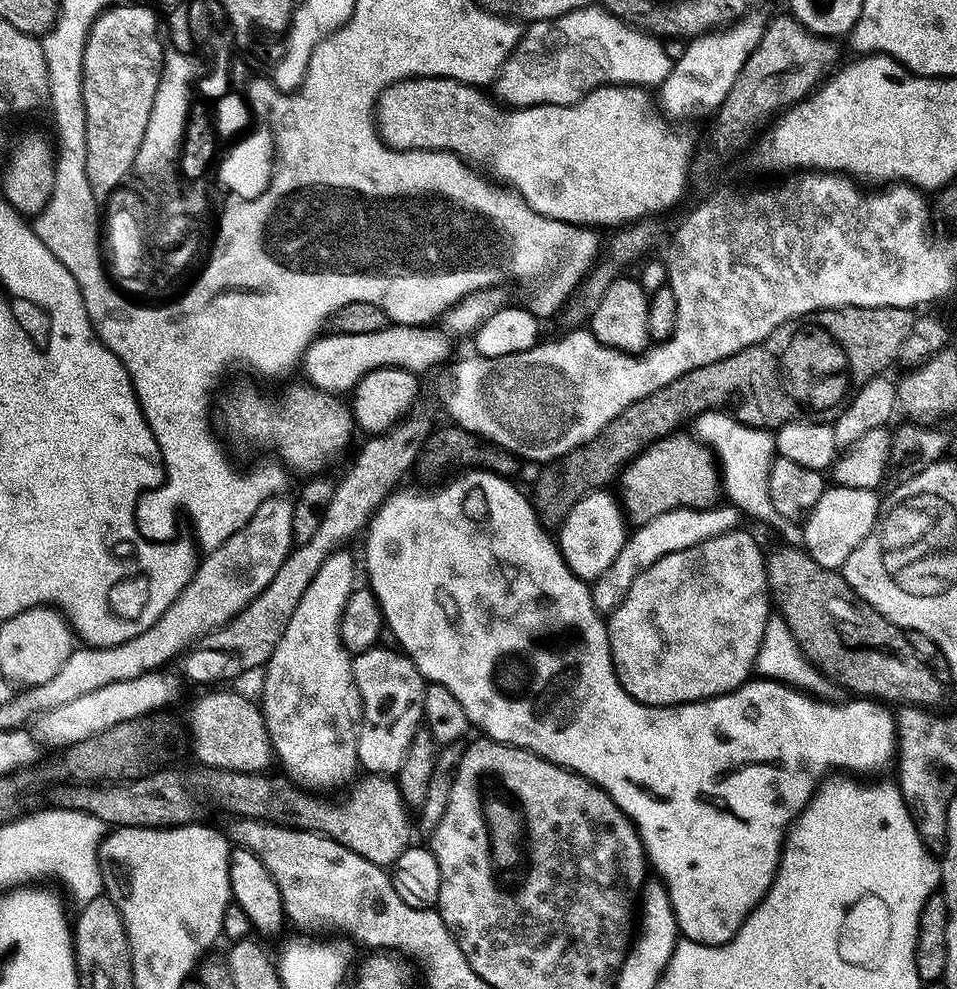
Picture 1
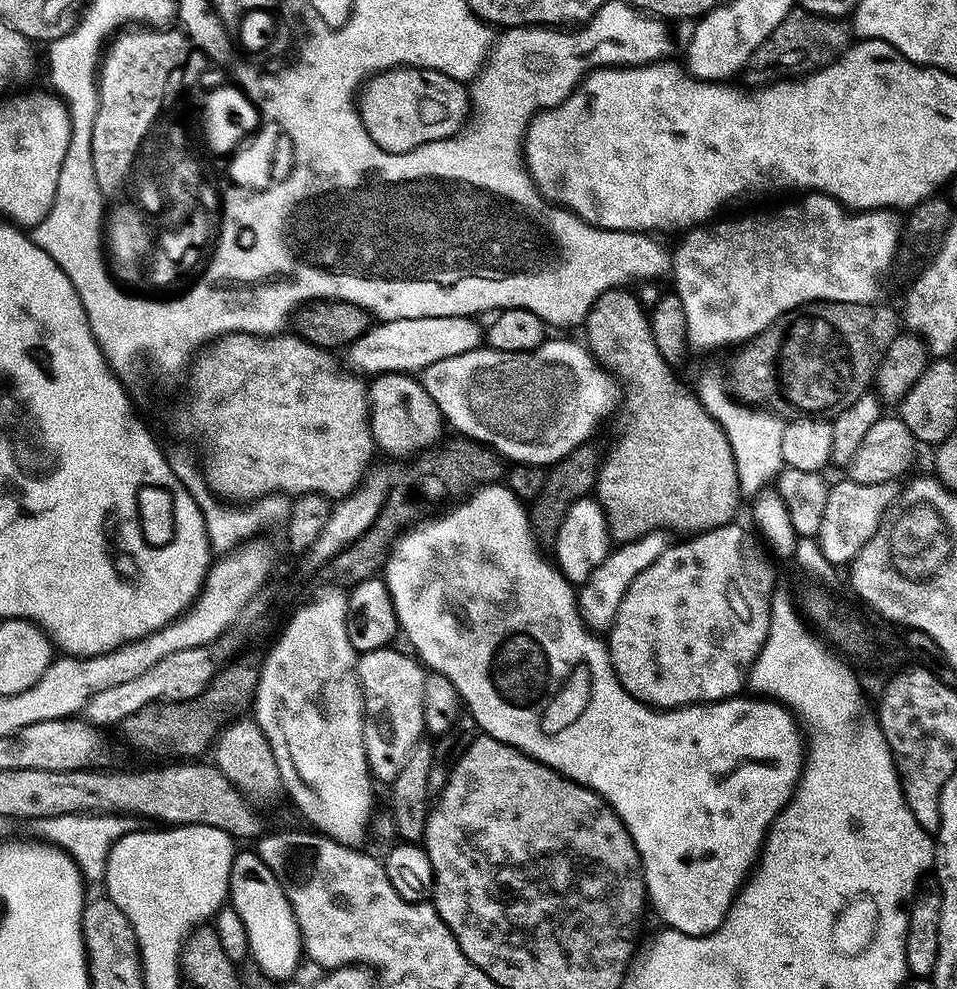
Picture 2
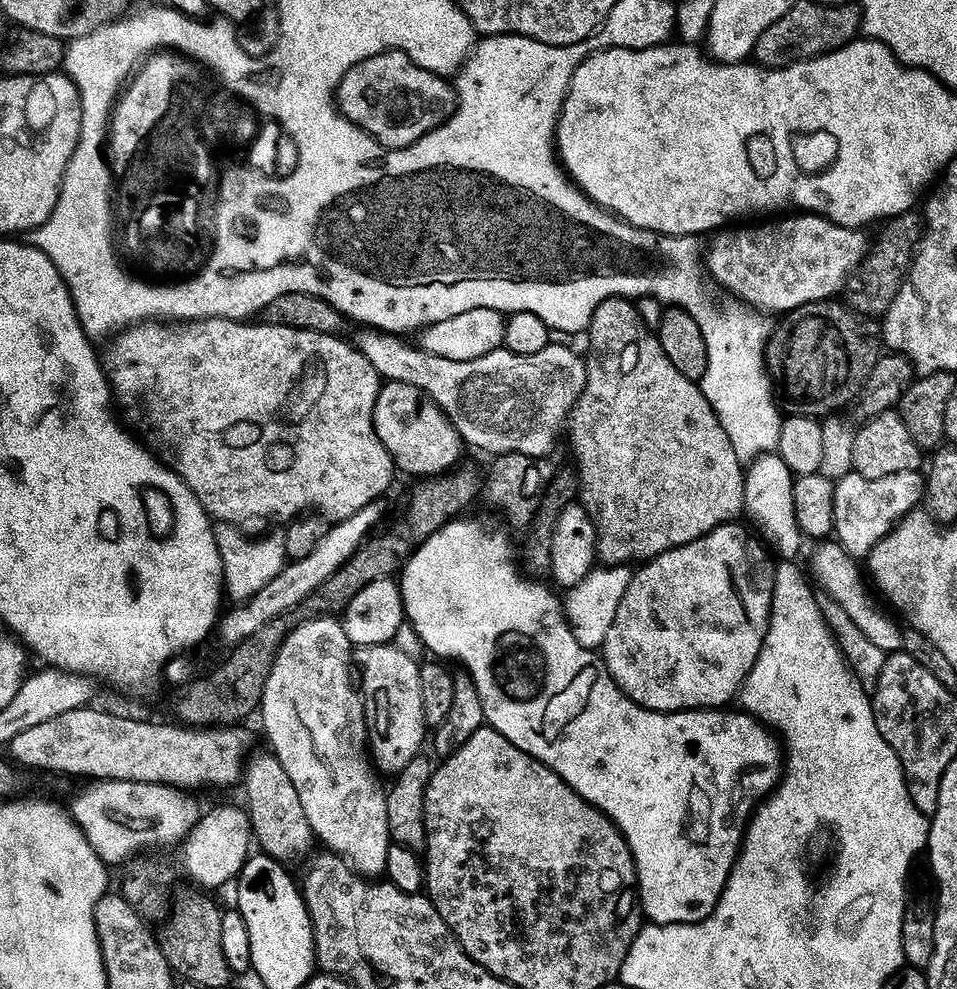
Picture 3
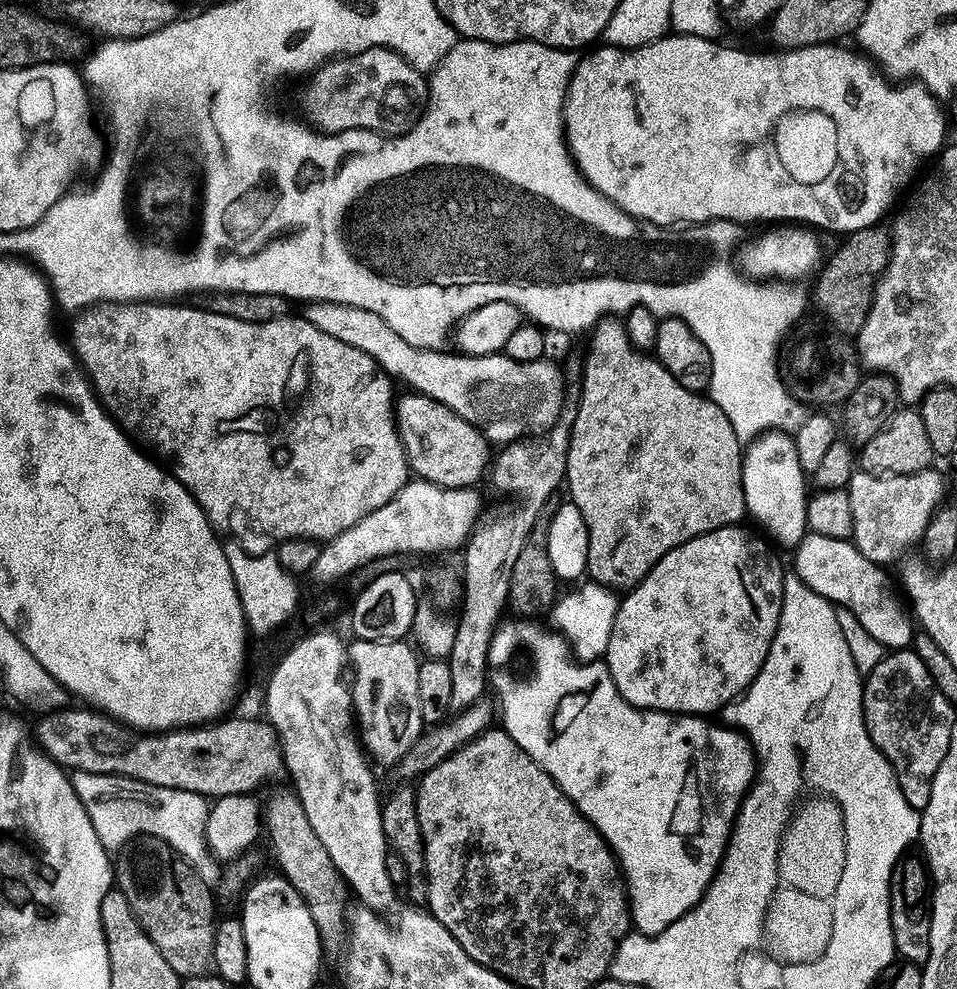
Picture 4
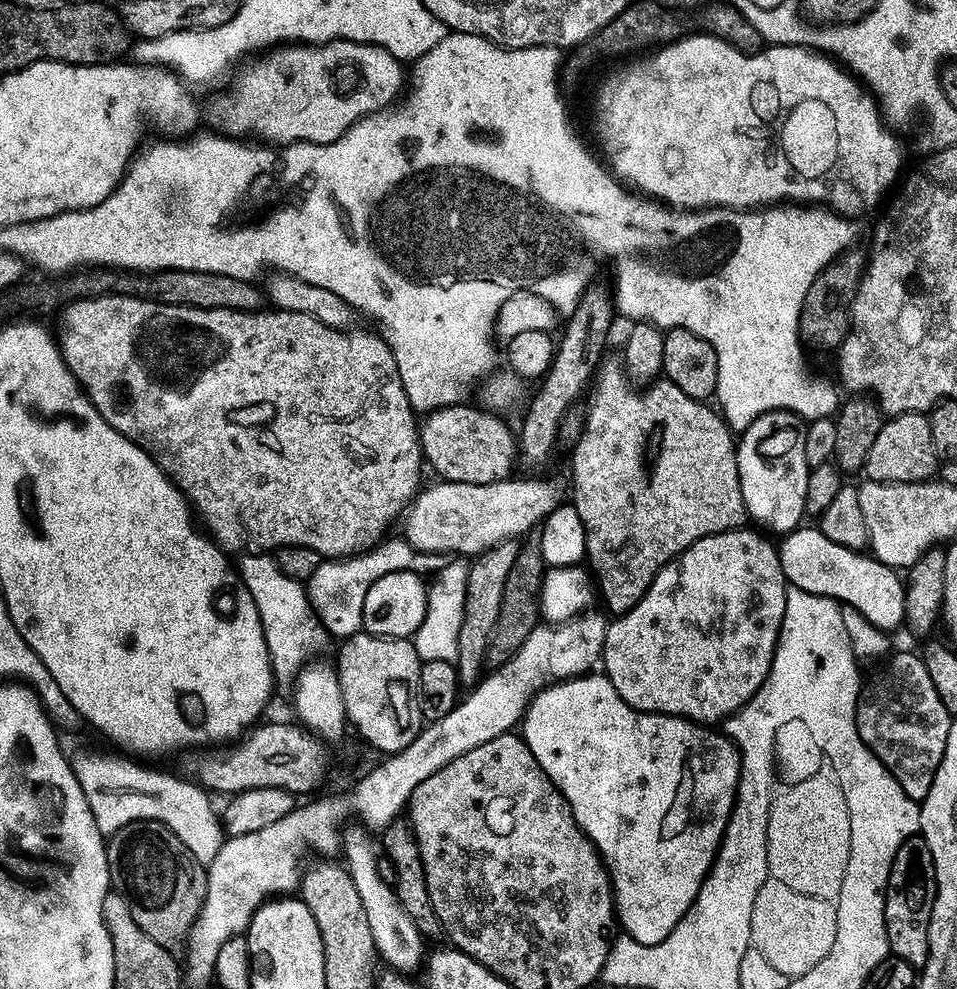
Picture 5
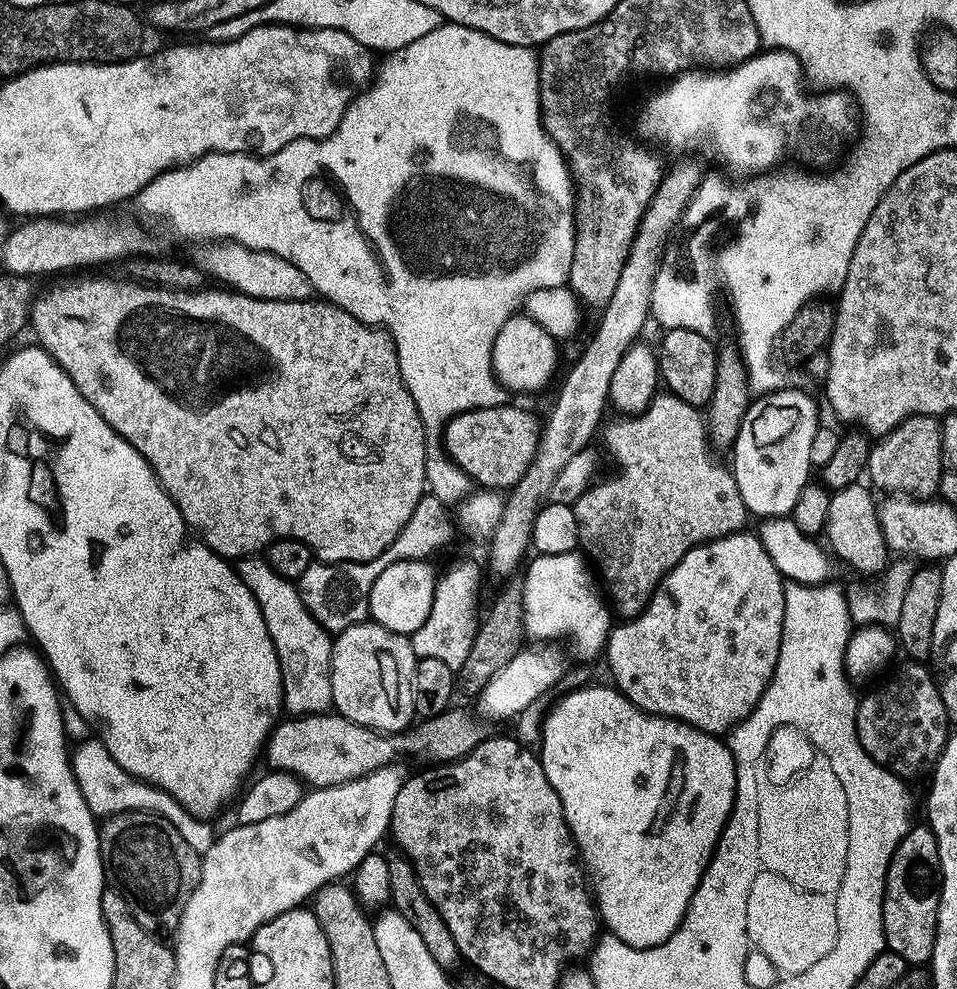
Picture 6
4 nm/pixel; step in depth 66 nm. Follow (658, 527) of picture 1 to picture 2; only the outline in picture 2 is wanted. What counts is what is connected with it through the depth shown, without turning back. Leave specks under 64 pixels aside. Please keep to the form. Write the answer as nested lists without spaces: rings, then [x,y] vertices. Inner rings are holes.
[[[663,531],[651,532],[631,540],[630,543],[615,547],[587,577],[579,589],[577,604],[580,605],[580,616],[591,630],[604,632],[611,627],[622,598],[625,597],[626,590],[629,589],[634,578],[646,567],[652,565],[668,547],[665,536],[667,535]]]

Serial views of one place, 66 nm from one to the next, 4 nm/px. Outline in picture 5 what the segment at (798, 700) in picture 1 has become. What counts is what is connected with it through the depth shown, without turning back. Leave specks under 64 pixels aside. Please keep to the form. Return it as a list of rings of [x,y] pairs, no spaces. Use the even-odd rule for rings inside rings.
[[[585,674],[572,679],[563,679],[541,688],[532,698],[523,715],[522,738],[534,754],[534,758],[542,766],[542,770],[554,782],[554,786],[566,798],[572,807],[578,826],[592,840],[592,845],[600,851],[608,874],[612,877],[612,891],[616,897],[616,914],[618,924],[627,935],[643,944],[660,944],[678,926],[678,922],[690,910],[694,898],[698,894],[700,884],[712,868],[716,851],[720,849],[720,839],[732,817],[732,806],[736,802],[736,793],[740,787],[740,754],[735,744],[723,731],[697,724],[682,716],[665,716],[659,712],[637,712],[623,700],[614,690],[607,675]]]

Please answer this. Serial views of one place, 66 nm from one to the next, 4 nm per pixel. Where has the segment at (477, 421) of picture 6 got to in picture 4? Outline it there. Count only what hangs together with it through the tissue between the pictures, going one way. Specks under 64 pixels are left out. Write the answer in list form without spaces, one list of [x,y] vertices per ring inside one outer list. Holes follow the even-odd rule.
[[[407,394],[395,401],[394,419],[396,421],[396,430],[400,433],[400,441],[404,447],[404,452],[408,456],[409,469],[419,479],[429,480],[443,488],[470,488],[479,485],[479,480],[485,479],[486,473],[490,468],[490,454],[488,456],[488,448],[490,442],[480,430],[466,418],[462,418],[450,410],[450,406],[446,406],[442,402],[438,402],[429,396],[421,396],[419,394]]]

